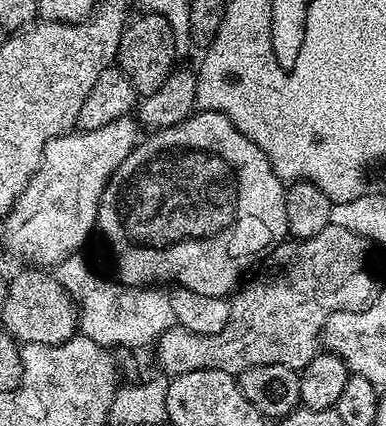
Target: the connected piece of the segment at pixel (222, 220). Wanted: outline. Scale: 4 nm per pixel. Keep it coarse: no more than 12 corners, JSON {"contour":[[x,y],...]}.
{"contour":[[226,116],[156,129],[103,190],[116,279],[228,297],[289,236]]}

